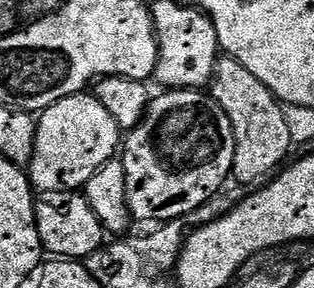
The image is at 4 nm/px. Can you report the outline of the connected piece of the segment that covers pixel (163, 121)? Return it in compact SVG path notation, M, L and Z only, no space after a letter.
M198 89L161 93L151 98L146 116L125 136L120 151L131 216L150 225L191 214L222 191L234 170L236 153L232 121L213 94Z

